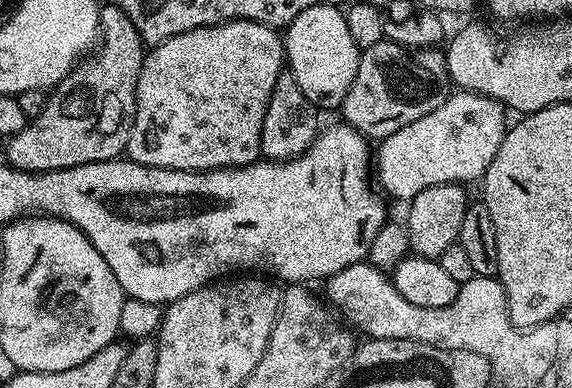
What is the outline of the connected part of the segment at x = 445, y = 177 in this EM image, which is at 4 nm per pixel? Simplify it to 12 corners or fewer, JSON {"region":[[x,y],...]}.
{"region":[[458,89],[381,140],[377,184],[409,201],[477,182],[505,106]]}

